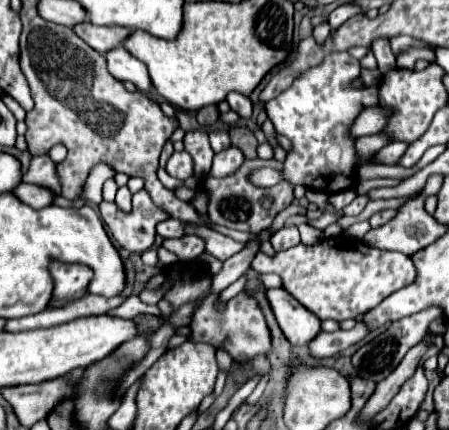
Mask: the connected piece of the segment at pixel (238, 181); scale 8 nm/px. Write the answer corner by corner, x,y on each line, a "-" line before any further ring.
246,159
242,163
242,167
238,167
238,171
234,175
228,175
226,179
210,179
210,175
206,175
206,179
202,179
202,187
204,191
210,193
208,197
208,217
214,225
222,225
228,229
238,229
238,231
252,231
252,233
260,233
264,231
272,219
286,209
292,201
294,201
294,187
286,181
280,181
278,187
274,191
262,191
258,187
254,187
248,181
248,175
252,169
256,167
274,167
278,171
282,171
282,163
276,159

